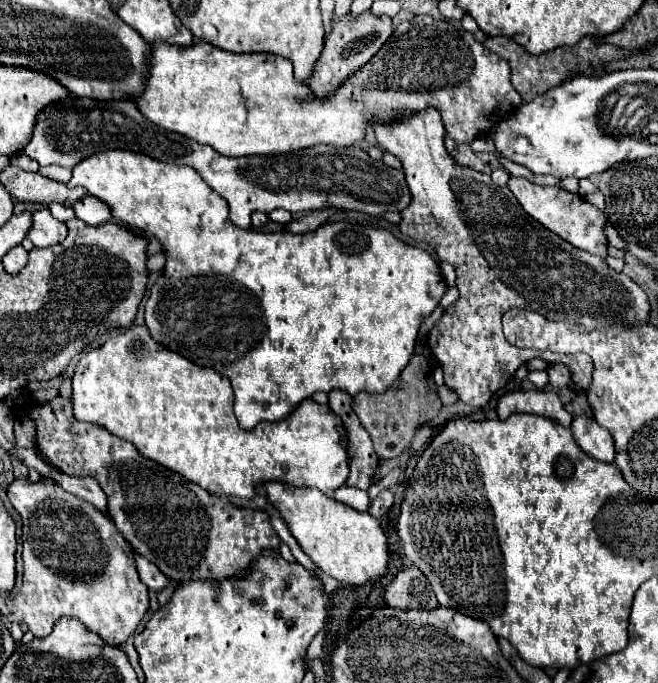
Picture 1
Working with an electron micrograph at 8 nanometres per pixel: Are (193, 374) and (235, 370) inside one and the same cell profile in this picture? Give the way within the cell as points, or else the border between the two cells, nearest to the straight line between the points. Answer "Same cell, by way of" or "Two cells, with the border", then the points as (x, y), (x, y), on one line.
Two cells, with the border (176, 353), (183, 355), (184, 358), (190, 359), (192, 362), (198, 363), (200, 366), (212, 367), (221, 375), (226, 375), (231, 382), (234, 398)

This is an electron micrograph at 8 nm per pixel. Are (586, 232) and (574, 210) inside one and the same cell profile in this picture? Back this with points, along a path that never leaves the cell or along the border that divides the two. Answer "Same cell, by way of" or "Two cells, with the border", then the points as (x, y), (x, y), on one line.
Same cell, by way of (580, 223)

